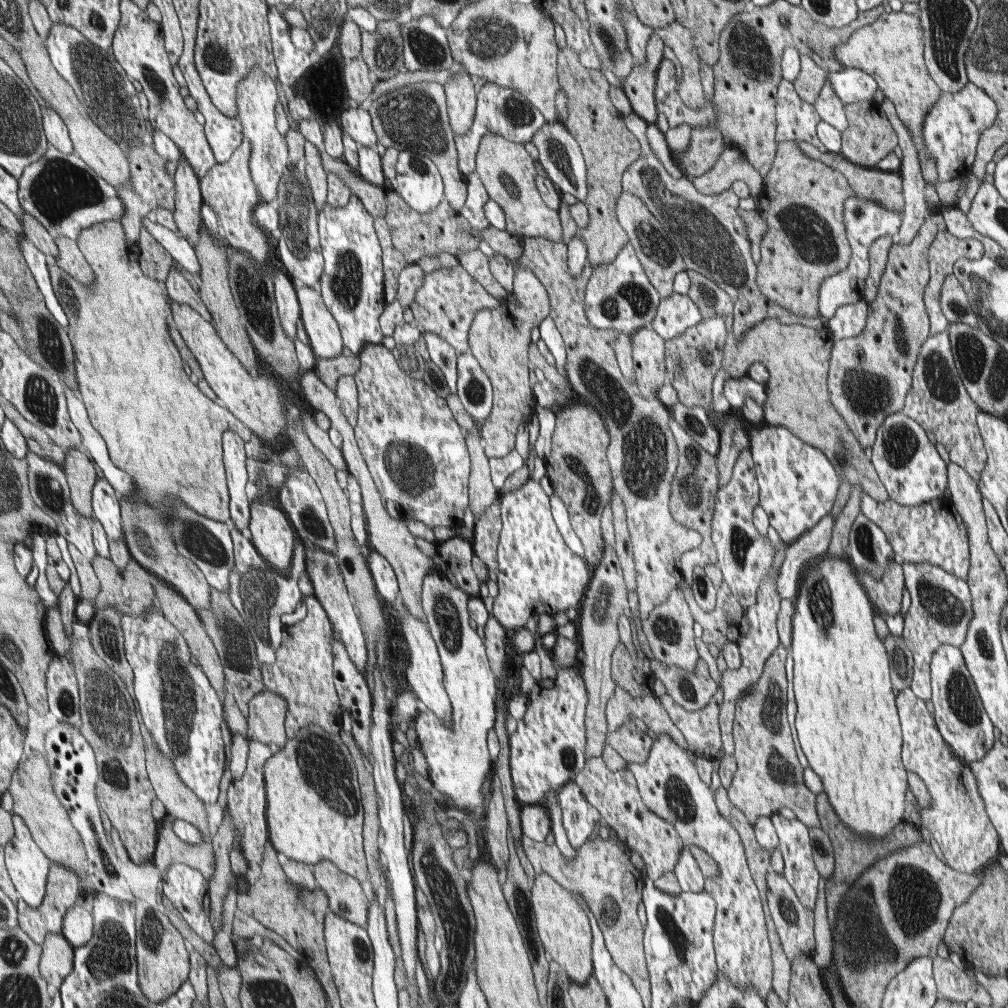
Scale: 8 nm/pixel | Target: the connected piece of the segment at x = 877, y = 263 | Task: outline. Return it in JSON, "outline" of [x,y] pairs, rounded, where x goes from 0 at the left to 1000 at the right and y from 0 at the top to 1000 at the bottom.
{"outline":[[[879,233],[869,237],[863,243],[861,249],[861,260],[863,260],[863,268],[859,275],[859,283],[857,283],[856,298],[865,299],[869,295],[871,283],[873,283],[874,271],[876,264],[881,260],[881,251],[886,243],[887,234]]]}

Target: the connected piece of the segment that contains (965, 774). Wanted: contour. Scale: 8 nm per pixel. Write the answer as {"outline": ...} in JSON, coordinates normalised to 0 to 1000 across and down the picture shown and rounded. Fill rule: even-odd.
{"outline":[[[903,682],[889,687],[889,700],[896,728],[895,756],[900,767],[909,767],[921,781],[926,800],[913,802],[914,818],[918,827],[925,827],[938,857],[954,867],[965,867],[992,845],[988,823],[976,805],[976,794],[970,786],[968,772],[959,756],[946,752],[931,718],[919,701],[919,695],[909,690]]]}

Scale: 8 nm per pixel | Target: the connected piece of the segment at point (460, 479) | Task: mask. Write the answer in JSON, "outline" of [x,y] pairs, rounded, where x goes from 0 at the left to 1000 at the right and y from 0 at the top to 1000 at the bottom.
{"outline":[[[363,342],[355,352],[355,368],[350,374],[354,381],[355,417],[351,424],[352,436],[362,460],[378,492],[395,501],[400,515],[417,516],[427,524],[444,522],[449,526],[458,522],[460,506],[464,504],[464,470],[467,470],[467,454],[464,454],[460,429],[437,395],[423,379],[411,377],[396,365],[392,354],[383,344]]]}

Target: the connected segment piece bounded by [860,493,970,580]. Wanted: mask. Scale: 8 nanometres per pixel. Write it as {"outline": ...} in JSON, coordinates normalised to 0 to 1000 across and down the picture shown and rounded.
{"outline":[[[859,489],[853,491],[854,510],[868,518],[879,530],[887,551],[895,558],[921,558],[933,562],[942,569],[959,575],[962,565],[960,526],[954,512],[937,492],[912,501],[897,502],[881,495],[871,498]]]}

